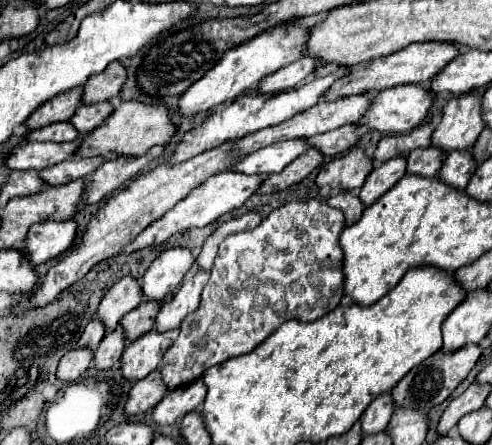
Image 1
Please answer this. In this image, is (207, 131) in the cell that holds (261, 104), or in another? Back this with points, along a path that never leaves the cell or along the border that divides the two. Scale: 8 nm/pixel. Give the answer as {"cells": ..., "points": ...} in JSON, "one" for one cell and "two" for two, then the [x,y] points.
{"cells":"one","points":[[233,120]]}

